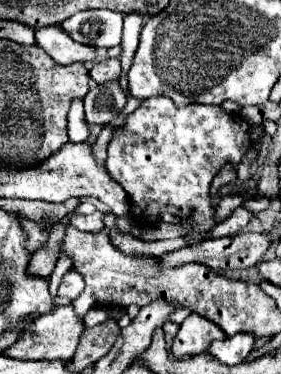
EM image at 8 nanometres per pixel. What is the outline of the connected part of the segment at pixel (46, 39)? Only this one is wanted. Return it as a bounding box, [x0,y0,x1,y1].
[35,25,95,65]

